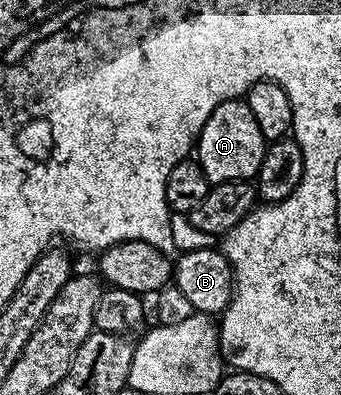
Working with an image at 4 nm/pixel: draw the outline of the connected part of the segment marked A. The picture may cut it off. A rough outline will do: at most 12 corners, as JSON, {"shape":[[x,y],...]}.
{"shape":[[249,105],[209,113],[197,162],[212,185],[259,174],[267,145]]}

